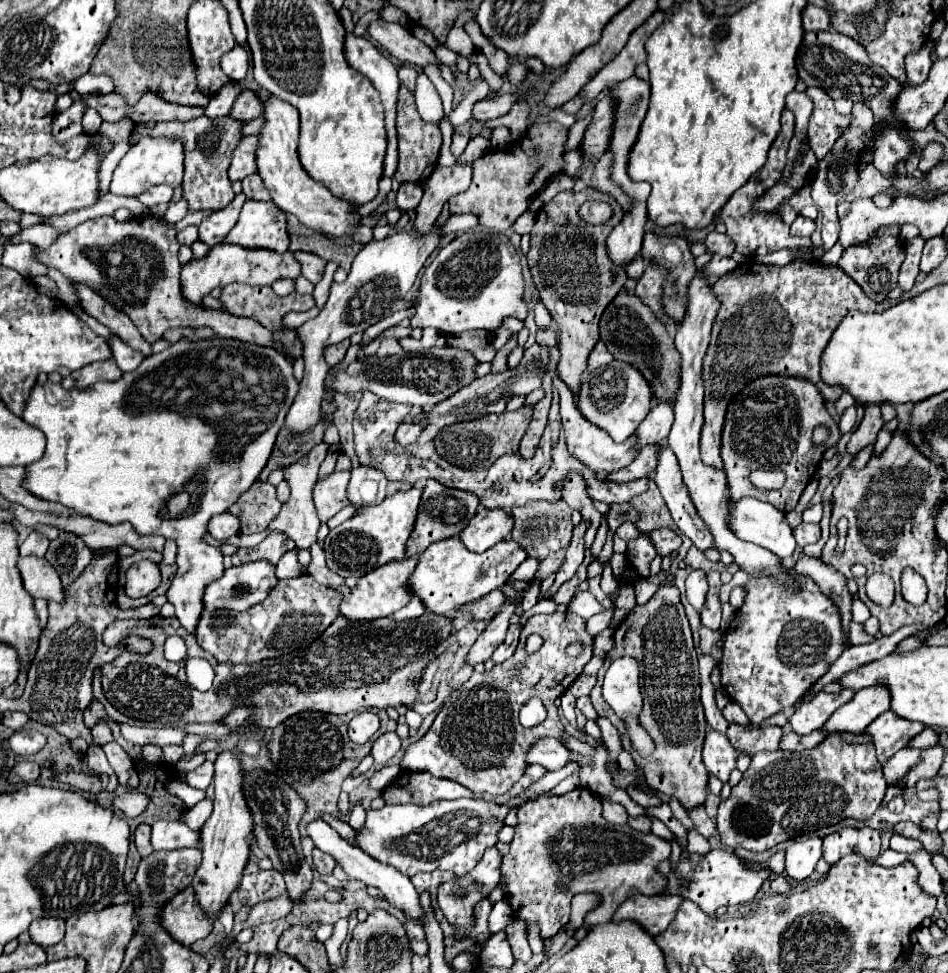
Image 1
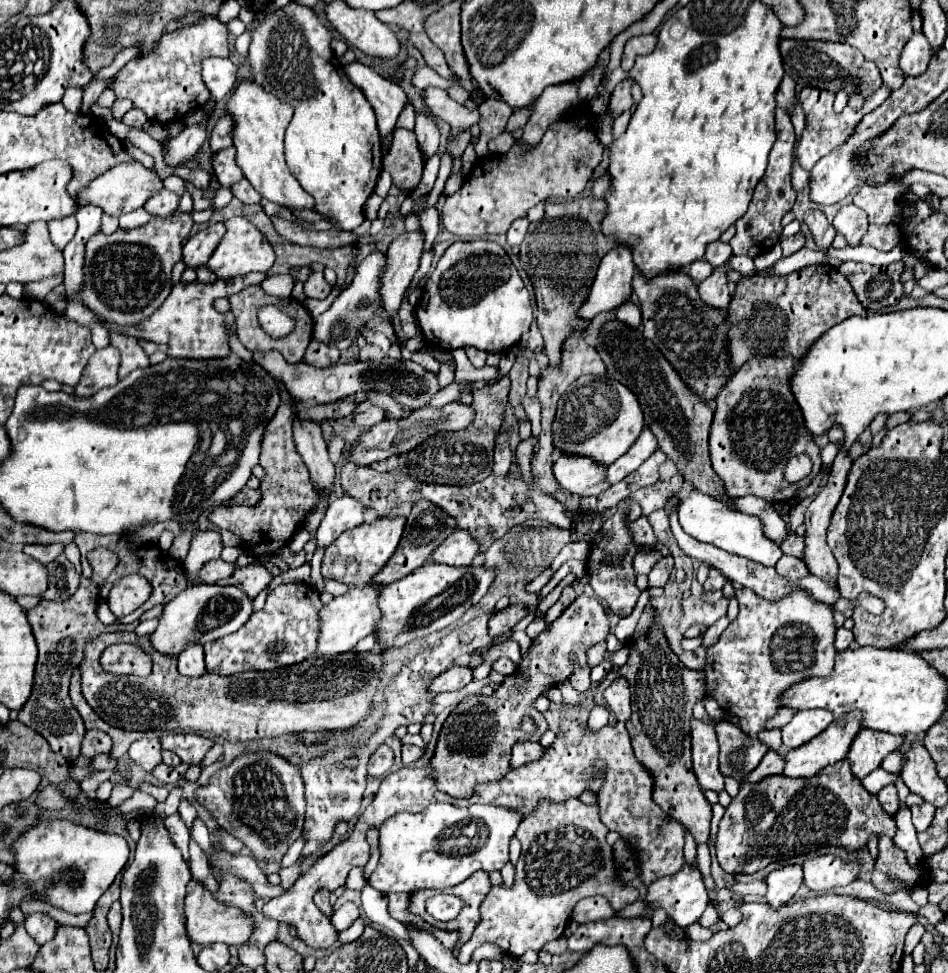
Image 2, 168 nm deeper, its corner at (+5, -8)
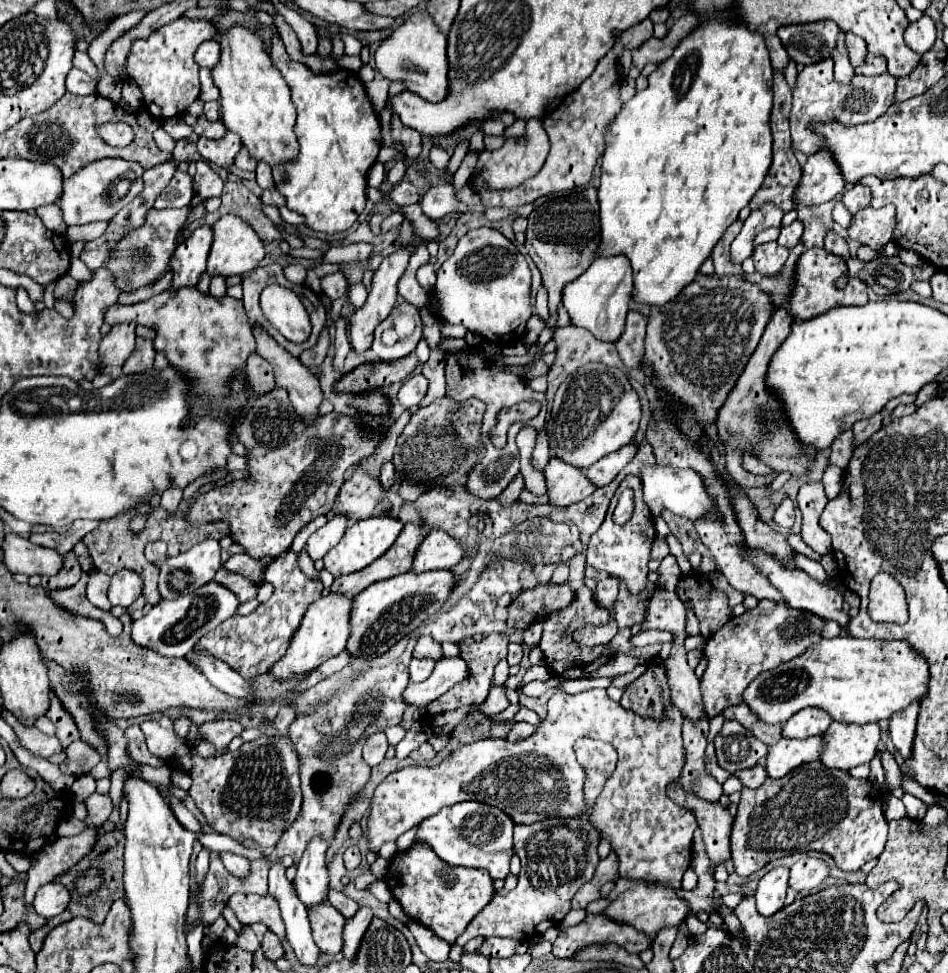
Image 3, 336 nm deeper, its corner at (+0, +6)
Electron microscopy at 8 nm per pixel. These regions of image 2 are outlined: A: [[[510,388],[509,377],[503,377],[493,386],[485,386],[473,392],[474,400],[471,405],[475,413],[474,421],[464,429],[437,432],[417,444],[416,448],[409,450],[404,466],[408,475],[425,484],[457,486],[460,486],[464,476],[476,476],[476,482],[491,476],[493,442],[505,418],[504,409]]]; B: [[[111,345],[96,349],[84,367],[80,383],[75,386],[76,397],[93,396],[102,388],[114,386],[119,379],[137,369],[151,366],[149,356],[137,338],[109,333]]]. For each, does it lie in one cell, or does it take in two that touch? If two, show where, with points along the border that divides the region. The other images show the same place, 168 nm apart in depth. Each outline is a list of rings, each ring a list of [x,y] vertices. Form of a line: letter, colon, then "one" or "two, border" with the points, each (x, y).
A: one
B: two, border (111, 345), (120, 354), (117, 371), (119, 378)

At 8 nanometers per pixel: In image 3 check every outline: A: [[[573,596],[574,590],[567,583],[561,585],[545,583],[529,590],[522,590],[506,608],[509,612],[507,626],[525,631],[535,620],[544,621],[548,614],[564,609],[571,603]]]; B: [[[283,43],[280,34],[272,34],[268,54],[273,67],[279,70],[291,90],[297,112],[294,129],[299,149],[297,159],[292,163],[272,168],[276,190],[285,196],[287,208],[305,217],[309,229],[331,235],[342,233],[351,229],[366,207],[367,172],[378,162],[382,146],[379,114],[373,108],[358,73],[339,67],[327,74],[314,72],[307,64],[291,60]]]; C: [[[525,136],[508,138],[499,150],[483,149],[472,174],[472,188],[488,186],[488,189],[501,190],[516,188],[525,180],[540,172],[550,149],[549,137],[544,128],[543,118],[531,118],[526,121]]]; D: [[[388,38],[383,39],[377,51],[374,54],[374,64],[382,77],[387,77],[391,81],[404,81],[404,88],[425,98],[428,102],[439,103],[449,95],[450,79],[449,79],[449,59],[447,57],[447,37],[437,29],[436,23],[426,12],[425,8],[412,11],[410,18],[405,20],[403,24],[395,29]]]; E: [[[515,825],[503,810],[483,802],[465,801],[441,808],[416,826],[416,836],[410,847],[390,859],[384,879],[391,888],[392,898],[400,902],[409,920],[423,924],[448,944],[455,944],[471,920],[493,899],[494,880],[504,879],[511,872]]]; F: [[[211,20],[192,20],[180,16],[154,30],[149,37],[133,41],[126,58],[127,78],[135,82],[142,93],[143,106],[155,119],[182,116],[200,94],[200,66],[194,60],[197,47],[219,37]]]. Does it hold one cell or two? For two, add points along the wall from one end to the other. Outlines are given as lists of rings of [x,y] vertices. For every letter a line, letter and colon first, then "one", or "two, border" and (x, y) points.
A: one
B: one
C: one
D: one
E: two, border (410, 847), (415, 844), (428, 845), (446, 863), (480, 867), (489, 873), (493, 881)
F: one

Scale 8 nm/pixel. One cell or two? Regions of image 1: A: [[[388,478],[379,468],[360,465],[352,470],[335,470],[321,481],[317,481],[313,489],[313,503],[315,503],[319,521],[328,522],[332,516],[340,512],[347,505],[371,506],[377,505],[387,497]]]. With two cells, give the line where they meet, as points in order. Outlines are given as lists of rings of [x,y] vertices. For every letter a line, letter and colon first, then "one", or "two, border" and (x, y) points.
A: two, border (350, 471), (346, 488), (350, 504)

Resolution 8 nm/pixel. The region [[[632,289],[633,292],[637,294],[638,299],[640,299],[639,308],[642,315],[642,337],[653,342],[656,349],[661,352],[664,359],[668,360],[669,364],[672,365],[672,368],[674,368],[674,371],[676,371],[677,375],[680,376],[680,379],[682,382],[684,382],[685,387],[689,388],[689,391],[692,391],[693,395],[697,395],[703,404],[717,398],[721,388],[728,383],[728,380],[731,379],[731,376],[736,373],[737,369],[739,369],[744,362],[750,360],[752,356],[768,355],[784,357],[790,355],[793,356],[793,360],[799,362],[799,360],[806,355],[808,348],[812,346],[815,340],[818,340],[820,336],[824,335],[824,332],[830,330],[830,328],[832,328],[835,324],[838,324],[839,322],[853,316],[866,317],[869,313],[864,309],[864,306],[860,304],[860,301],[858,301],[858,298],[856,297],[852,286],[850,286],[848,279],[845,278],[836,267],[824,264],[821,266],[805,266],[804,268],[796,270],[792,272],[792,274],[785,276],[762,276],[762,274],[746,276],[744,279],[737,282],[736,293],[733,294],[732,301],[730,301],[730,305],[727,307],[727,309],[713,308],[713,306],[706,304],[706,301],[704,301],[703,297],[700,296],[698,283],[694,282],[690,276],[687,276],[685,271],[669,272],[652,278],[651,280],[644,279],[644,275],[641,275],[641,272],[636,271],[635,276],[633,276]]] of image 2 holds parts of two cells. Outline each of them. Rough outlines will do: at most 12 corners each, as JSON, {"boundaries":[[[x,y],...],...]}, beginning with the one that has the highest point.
{"boundaries":[[[831,265],[746,276],[727,307],[736,369],[799,362],[869,313]],[[636,271],[642,337],[703,404],[737,371],[729,311]]]}

